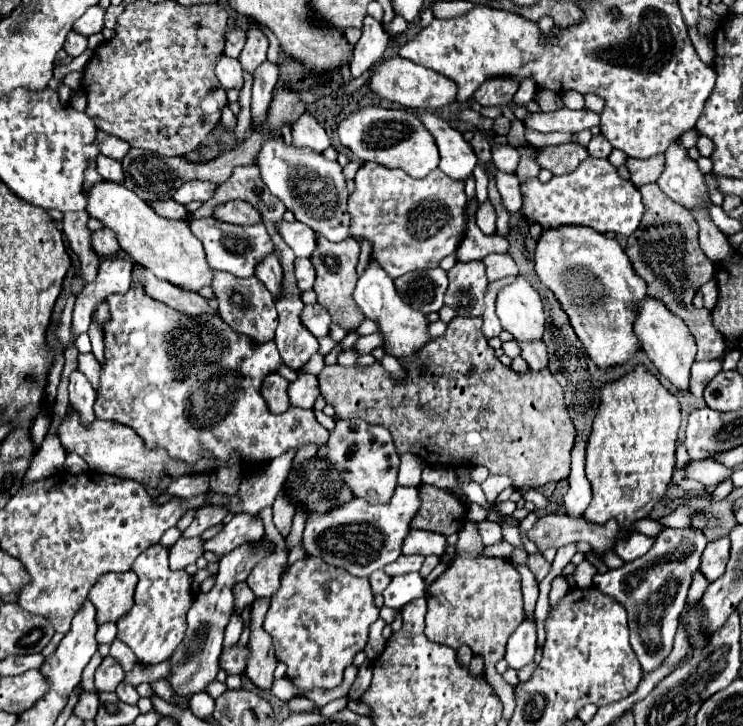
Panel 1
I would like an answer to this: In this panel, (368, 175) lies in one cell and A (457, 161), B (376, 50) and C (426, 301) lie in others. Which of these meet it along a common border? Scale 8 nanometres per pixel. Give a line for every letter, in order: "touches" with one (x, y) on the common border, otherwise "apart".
A: touches (449, 176)
B: apart
C: touches (416, 271)

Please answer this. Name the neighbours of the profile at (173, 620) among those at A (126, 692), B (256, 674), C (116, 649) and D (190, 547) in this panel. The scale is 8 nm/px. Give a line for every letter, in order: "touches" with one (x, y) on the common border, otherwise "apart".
A: apart
B: apart
C: touches (129, 648)
D: touches (169, 565)

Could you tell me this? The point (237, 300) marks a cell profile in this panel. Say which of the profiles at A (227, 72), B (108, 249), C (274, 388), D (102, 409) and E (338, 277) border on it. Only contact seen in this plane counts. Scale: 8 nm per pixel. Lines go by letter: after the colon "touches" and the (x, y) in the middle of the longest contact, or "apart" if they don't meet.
A: apart
B: apart
C: apart
D: touches (243, 334)
E: apart

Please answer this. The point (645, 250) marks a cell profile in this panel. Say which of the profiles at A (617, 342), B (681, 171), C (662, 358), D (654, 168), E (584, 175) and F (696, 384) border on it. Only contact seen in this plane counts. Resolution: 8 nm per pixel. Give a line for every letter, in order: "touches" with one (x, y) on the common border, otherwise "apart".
A: touches (635, 271)
B: touches (671, 199)
C: touches (679, 318)
D: touches (646, 184)
E: touches (642, 216)
F: touches (708, 359)

